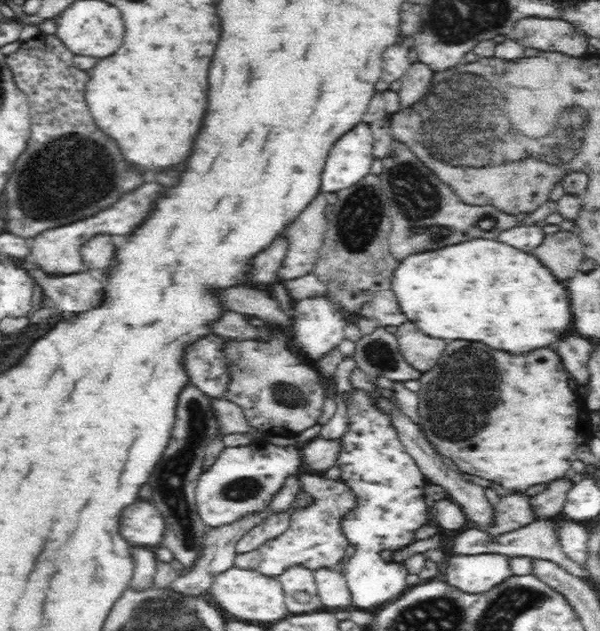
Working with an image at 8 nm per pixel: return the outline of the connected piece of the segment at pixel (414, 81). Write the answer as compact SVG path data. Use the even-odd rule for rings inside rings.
M419 61L410 64L408 70L400 77L399 109L410 108L428 93L433 74L429 66Z

